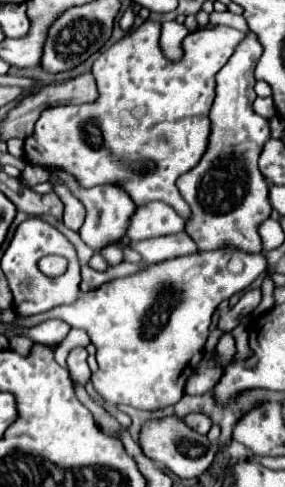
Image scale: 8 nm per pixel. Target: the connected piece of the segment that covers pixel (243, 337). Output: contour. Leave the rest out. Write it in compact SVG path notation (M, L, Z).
M243 325L237 326L234 330L231 331L231 334L234 336L236 344L236 354L230 360L234 362L235 360L243 360L252 355L252 350L249 347L249 334Z

